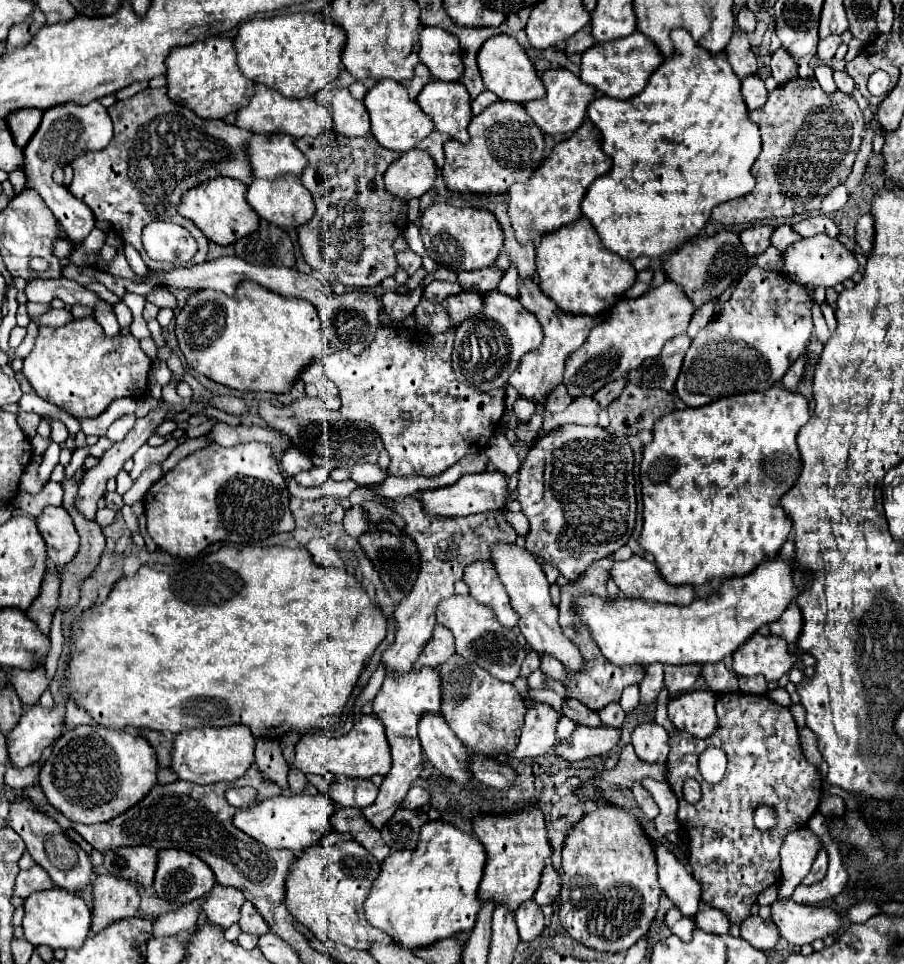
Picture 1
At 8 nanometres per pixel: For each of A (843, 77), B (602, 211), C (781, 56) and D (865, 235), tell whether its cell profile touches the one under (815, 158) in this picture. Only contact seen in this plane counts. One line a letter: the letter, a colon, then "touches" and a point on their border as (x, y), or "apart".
A: touches (844, 92)
B: touches (750, 169)
C: touches (787, 81)
D: apart

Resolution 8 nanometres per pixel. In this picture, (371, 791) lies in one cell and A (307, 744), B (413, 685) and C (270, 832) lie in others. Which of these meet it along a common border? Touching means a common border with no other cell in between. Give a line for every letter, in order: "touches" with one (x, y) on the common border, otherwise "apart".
A: touches (353, 777)
B: touches (374, 799)
C: touches (331, 799)

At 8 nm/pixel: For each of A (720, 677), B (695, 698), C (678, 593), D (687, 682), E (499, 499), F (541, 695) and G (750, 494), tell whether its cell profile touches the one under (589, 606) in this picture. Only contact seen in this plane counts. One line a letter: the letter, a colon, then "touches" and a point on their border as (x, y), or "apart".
A: touches (711, 662)
B: apart
C: touches (658, 602)
D: touches (683, 664)
E: apart
F: apart
G: touches (753, 570)

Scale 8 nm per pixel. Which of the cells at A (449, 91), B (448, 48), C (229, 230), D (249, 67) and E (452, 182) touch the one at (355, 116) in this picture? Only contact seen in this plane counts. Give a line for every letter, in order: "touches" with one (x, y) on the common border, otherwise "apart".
A: apart
B: apart
C: apart
D: touches (321, 89)
E: apart

